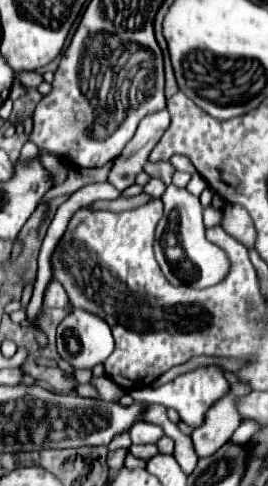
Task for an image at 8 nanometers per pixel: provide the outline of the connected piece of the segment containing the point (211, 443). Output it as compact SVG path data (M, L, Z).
M230 372L226 374L226 378L230 382L228 396L224 396L214 406L214 410L208 410L204 426L200 426L200 430L194 430L190 436L198 458L208 458L210 454L214 454L220 446L224 446L230 440L234 430L240 426L242 418L236 410L236 398L248 394L250 390L244 390L244 386L240 386L240 382L236 382L236 378L232 378Z

